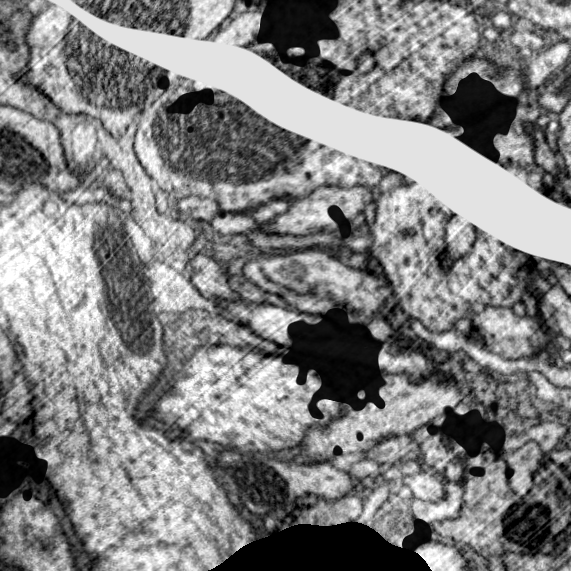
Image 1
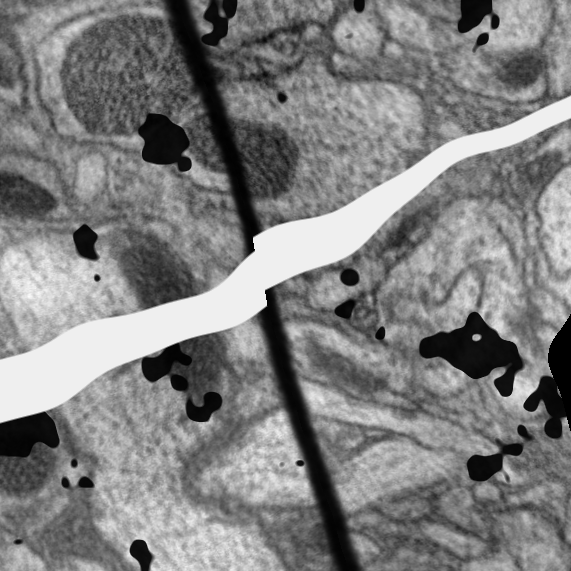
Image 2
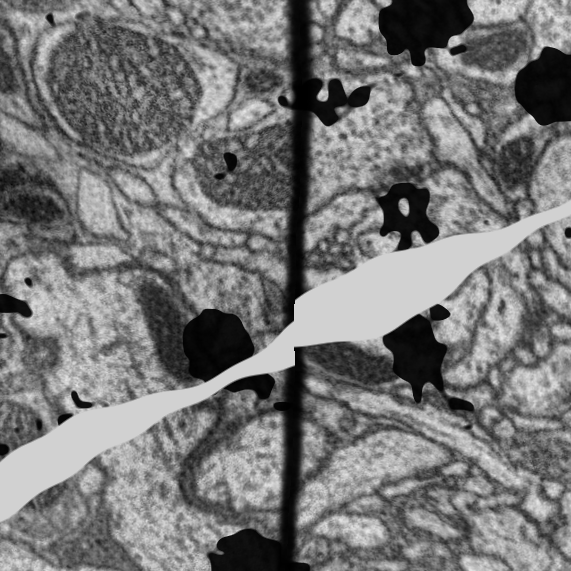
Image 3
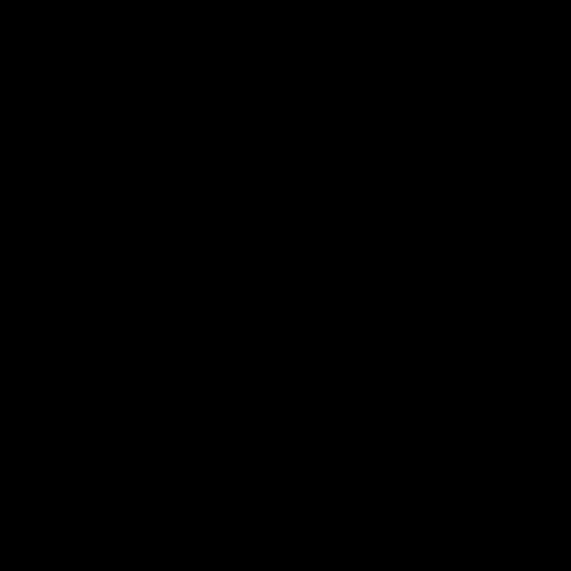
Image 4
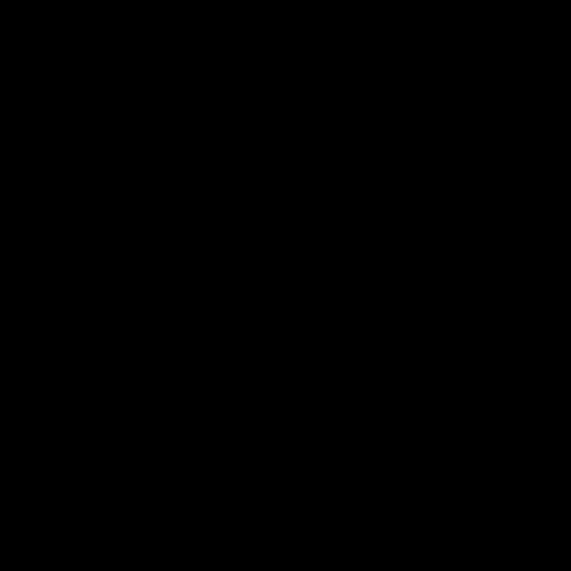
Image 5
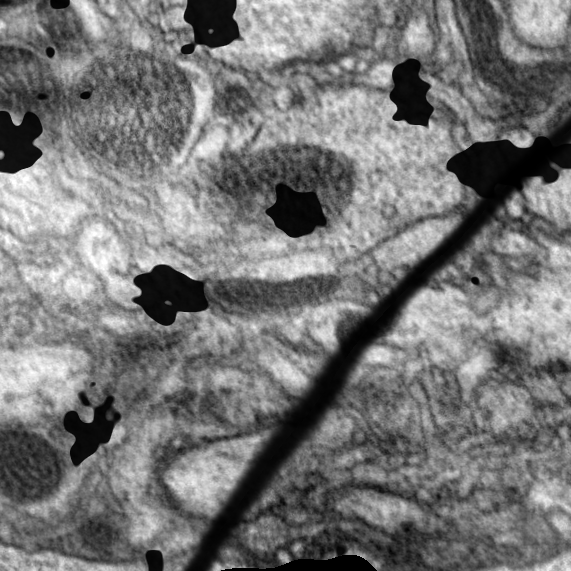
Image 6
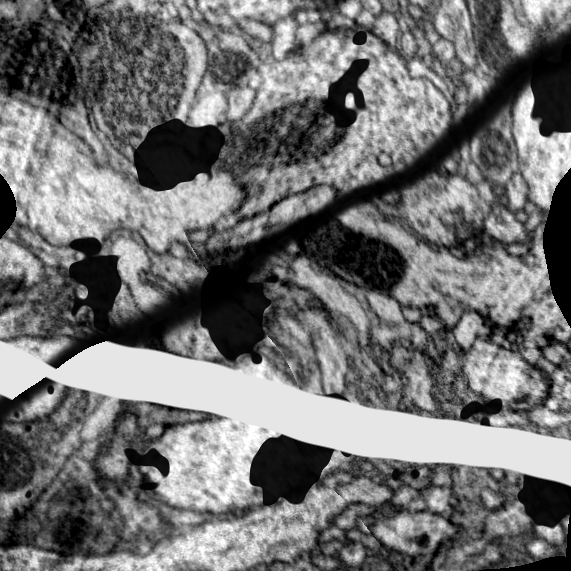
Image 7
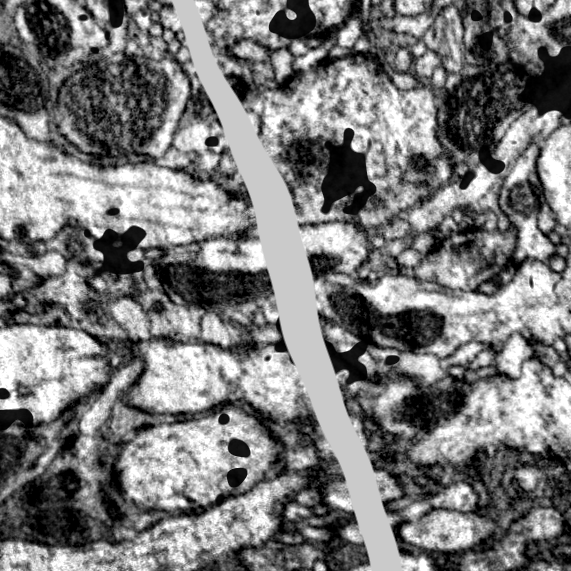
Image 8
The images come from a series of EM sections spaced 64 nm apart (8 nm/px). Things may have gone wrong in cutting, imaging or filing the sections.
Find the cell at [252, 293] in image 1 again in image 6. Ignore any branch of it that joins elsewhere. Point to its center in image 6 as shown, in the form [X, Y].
[294, 330]

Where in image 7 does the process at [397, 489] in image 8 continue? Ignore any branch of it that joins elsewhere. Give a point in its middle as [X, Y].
[377, 495]

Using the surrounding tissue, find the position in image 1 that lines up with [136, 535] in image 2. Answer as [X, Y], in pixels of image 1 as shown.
[77, 465]

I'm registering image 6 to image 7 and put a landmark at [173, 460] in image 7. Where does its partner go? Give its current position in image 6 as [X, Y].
[192, 472]

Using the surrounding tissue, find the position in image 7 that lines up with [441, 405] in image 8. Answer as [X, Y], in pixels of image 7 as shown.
[409, 359]

